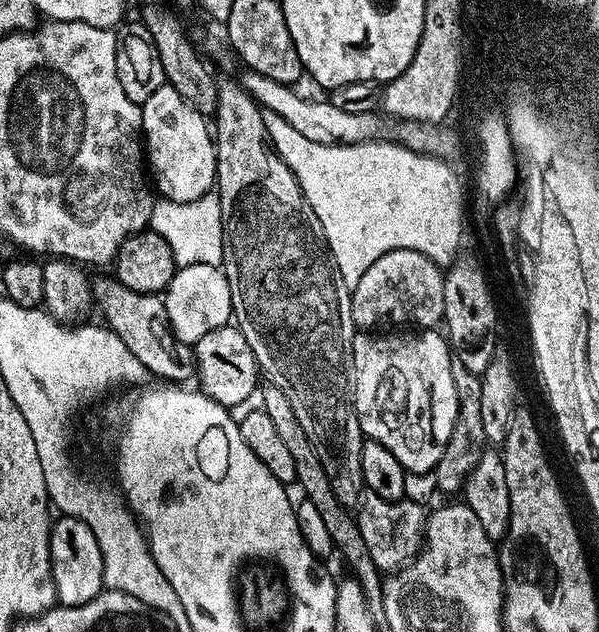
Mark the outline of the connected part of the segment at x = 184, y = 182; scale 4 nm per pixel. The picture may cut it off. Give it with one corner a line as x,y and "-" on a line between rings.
165,86
154,90
154,94
146,98
142,105
142,140
146,145
146,160
150,165
151,175
152,172
156,175
155,187
158,192
160,187
159,195
163,199
194,202
213,191
216,184
216,145
209,121
198,110
194,110
194,106
187,104
178,90

